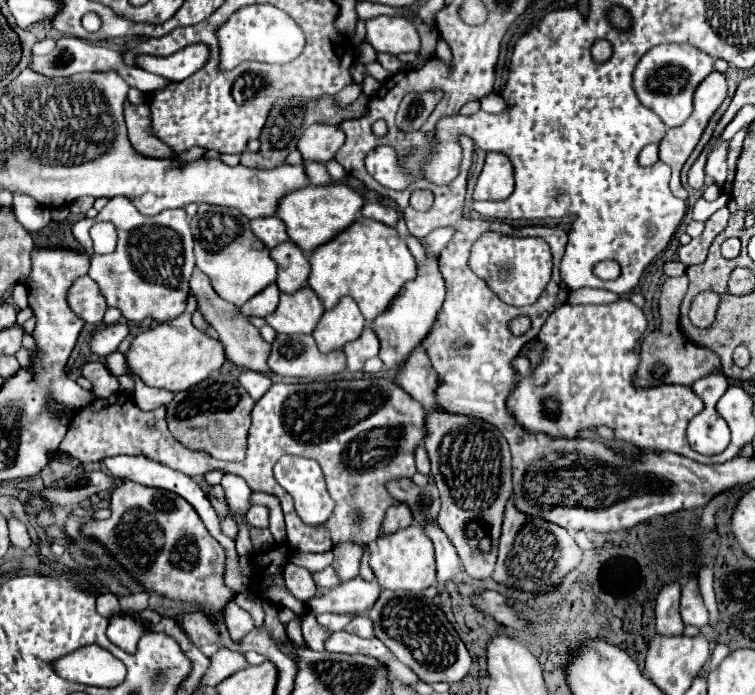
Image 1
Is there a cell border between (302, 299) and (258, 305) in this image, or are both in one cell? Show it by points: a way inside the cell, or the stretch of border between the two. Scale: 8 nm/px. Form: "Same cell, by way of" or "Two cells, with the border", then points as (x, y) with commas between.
Two cells, with the border (265, 318), (268, 315), (271, 315), (276, 310), (276, 307), (278, 307), (279, 296), (281, 295), (281, 293)

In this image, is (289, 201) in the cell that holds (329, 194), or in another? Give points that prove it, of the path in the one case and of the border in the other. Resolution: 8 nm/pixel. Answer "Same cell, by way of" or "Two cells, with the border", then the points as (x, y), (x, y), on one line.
Same cell, by way of (309, 194)

